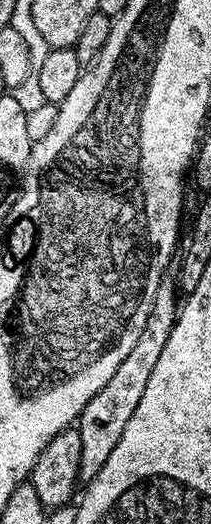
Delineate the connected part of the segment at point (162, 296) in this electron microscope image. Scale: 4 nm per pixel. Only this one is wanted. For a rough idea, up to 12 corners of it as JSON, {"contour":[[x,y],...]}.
{"contour":[[173,279],[156,286],[148,322],[78,416],[80,470],[89,482],[128,418],[178,317]]}

